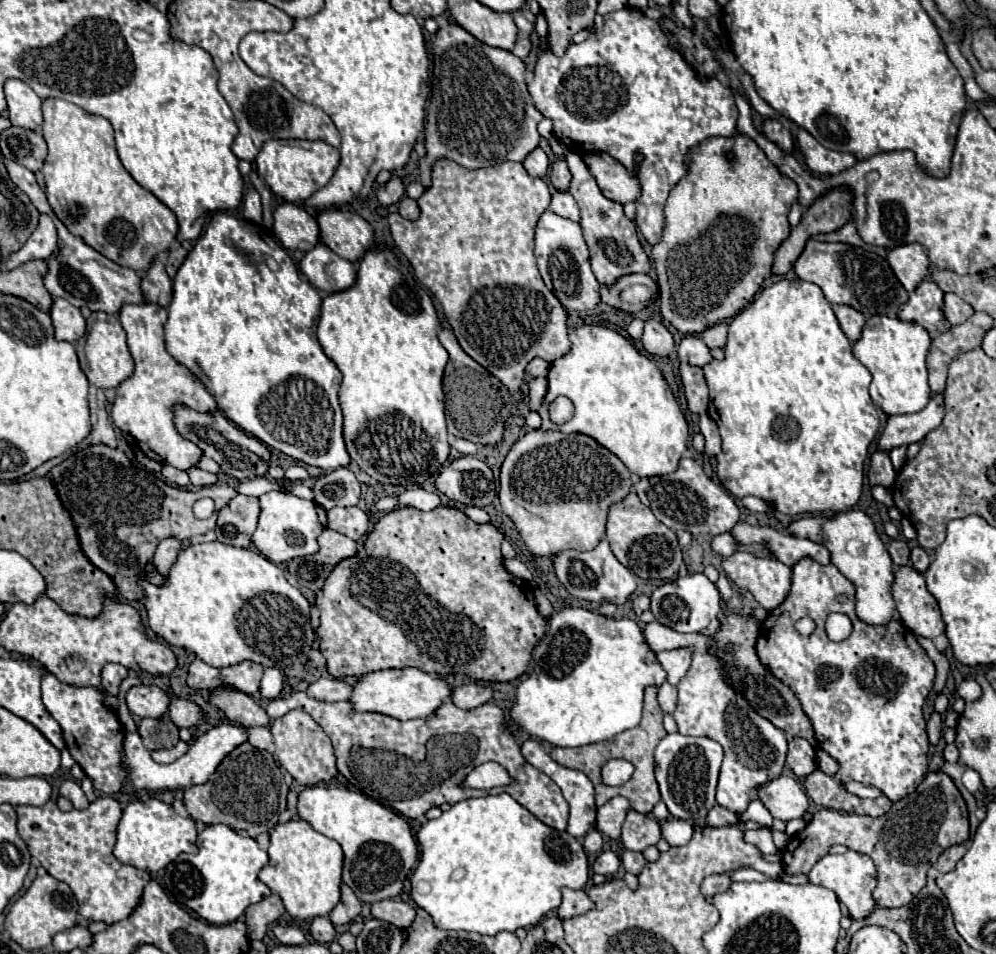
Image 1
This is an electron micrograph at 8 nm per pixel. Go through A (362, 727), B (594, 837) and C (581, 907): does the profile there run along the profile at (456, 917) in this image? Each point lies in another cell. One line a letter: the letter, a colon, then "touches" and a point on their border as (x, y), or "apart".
A: touches (519, 804)
B: touches (583, 849)
C: touches (561, 893)

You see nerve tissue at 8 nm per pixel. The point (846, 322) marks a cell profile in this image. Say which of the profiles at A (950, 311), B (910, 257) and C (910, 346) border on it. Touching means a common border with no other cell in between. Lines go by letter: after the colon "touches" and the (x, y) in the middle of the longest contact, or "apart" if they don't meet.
A: apart
B: apart
C: touches (861, 332)

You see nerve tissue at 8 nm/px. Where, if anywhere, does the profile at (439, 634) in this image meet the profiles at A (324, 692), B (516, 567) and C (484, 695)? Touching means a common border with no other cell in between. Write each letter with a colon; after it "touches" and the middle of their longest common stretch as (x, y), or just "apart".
A: touches (339, 678)
B: touches (511, 573)
C: touches (478, 681)

